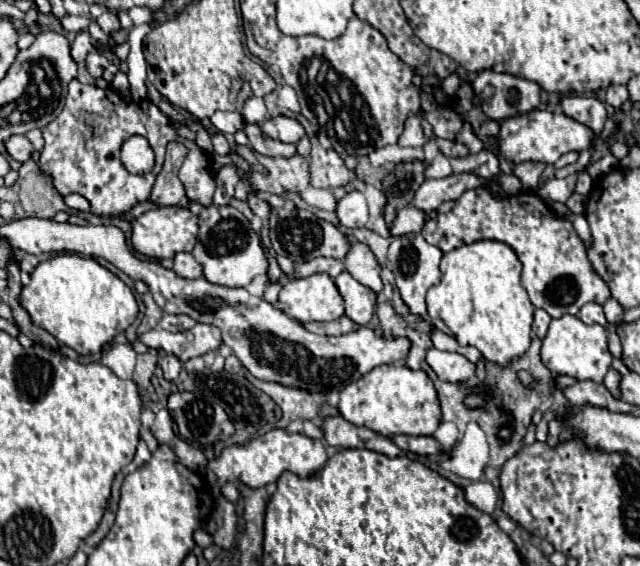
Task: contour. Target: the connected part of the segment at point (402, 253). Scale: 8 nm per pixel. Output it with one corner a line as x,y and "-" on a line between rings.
409,233
409,235
395,237
391,247
389,247
387,259
389,259
389,267
395,275
401,299
409,307
409,311
413,311
413,315
421,315
423,319
429,319
427,317
427,307
425,307
425,293
427,293
429,287
437,285
439,279
441,279
441,271
439,271
441,257
443,257
443,253
435,245
429,245
423,239
423,235
419,235
419,233

